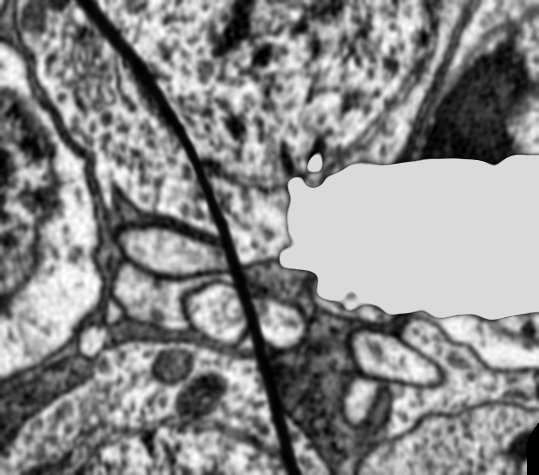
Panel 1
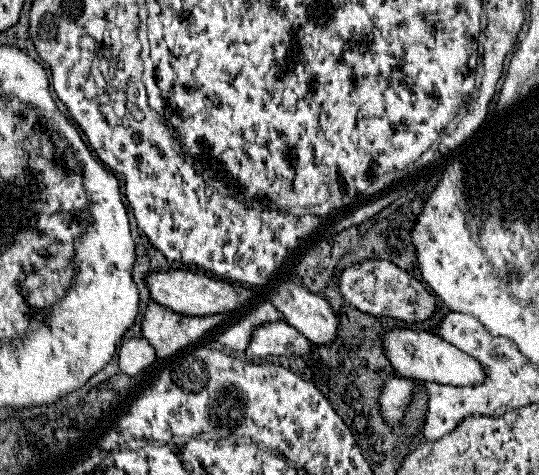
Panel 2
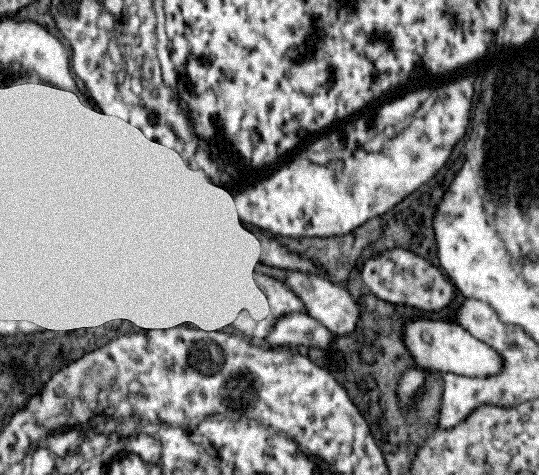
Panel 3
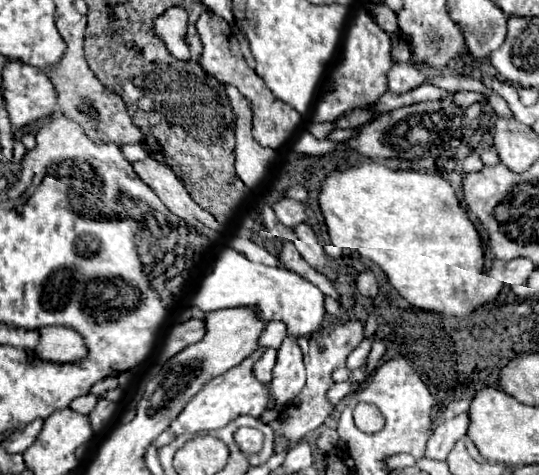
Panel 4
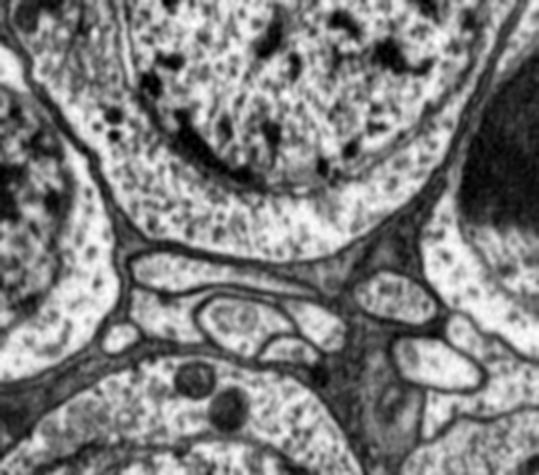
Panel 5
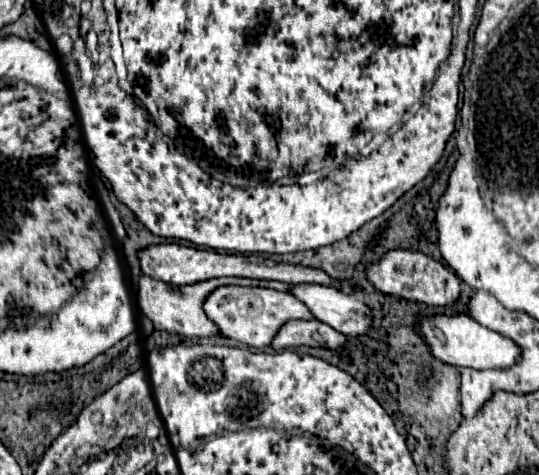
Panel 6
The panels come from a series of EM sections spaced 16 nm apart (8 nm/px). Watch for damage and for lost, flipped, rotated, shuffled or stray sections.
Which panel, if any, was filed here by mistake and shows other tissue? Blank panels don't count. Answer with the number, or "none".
4

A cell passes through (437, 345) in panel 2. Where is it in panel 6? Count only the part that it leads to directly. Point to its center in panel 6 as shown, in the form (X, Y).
(461, 341)

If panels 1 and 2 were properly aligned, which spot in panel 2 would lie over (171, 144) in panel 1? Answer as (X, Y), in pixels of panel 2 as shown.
(204, 193)

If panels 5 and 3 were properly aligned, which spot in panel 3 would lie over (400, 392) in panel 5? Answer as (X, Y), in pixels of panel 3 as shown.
(420, 377)

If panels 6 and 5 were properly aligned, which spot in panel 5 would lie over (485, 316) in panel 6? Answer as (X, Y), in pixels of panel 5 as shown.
(458, 339)

